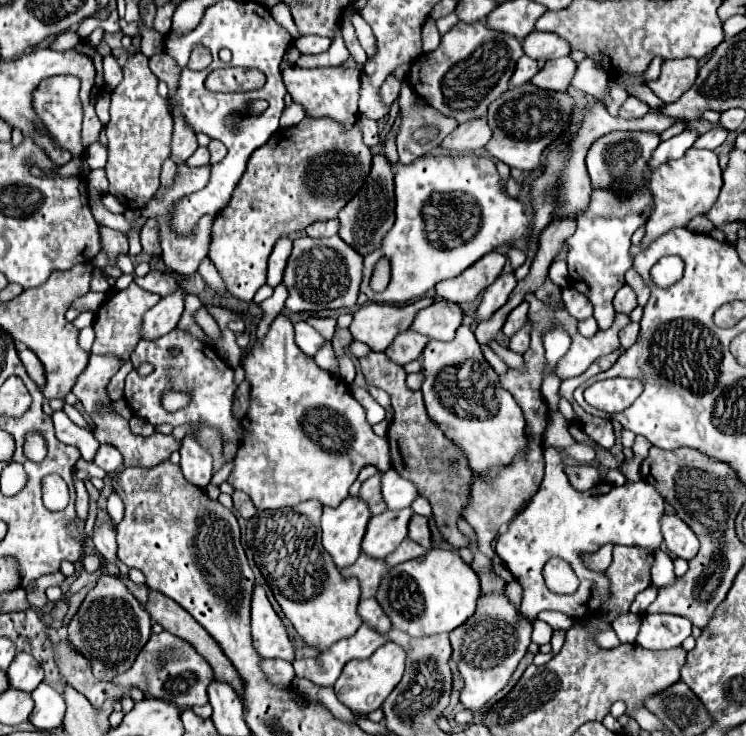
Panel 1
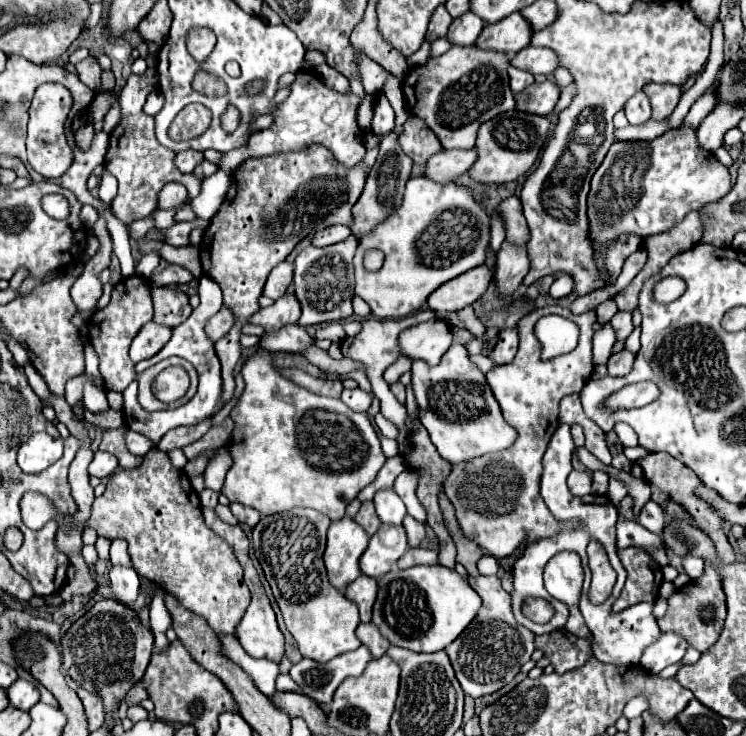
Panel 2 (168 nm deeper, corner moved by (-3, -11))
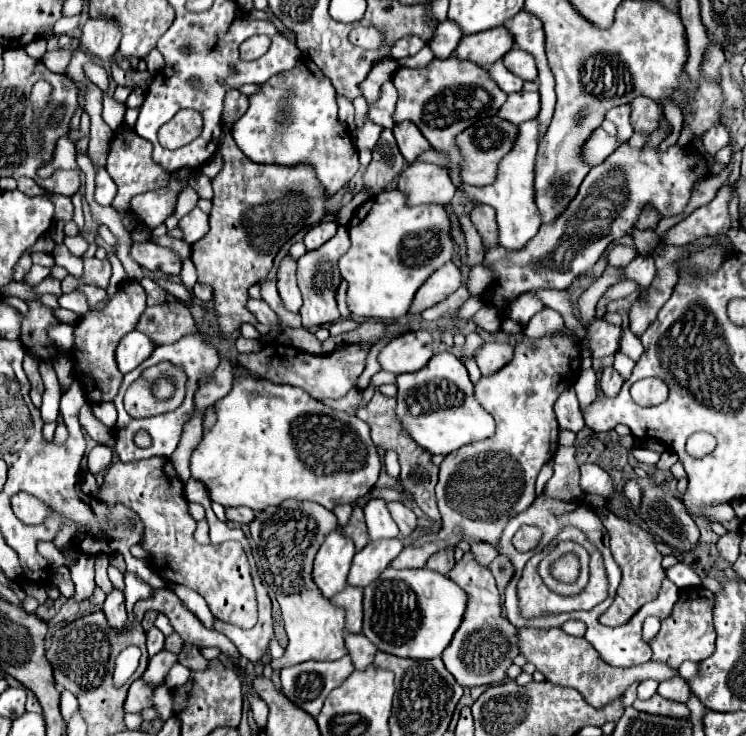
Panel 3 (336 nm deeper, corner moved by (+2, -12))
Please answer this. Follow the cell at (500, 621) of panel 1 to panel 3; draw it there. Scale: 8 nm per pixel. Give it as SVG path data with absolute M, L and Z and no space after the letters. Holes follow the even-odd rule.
M467 552L461 562L457 562L455 568L449 572L449 578L467 592L469 602L457 634L453 636L449 648L445 648L443 652L443 662L447 670L463 688L493 686L505 682L507 668L513 664L513 658L519 656L519 640L517 628L511 626L509 620L503 616L501 596L495 586L493 574L489 572L489 568L481 568L475 562L473 554Z

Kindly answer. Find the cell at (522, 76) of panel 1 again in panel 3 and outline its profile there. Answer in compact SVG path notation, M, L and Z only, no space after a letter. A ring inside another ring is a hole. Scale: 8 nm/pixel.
M497 60L495 64L491 64L489 74L491 74L491 78L499 84L499 88L501 88L503 92L507 92L507 94L519 92L519 90L523 88L523 80L521 80L519 76L515 76L513 72L509 72L509 70L501 64L501 60Z

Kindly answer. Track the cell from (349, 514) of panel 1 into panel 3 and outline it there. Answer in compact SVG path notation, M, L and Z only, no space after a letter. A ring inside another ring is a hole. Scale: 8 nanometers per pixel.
M341 530L327 534L313 562L313 580L323 596L331 598L347 586L347 574L355 556L355 544Z

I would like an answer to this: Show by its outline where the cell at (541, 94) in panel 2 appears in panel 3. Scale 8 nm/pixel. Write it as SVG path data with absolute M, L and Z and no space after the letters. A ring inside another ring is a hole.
M521 90L521 92L509 94L507 102L499 110L499 116L503 120L513 122L513 124L521 124L521 122L533 120L539 110L541 110L539 92L525 92L525 90Z

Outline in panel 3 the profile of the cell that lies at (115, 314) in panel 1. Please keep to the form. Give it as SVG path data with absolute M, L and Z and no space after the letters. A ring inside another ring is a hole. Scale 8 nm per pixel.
M125 280L119 284L117 292L111 296L111 300L105 304L103 310L91 310L75 324L75 348L71 352L71 358L75 362L75 370L79 372L79 376L85 378L87 398L91 404L115 400L123 380L123 374L117 368L115 350L121 338L131 330L135 330L137 320L141 318L145 306L147 296L141 284L137 280Z

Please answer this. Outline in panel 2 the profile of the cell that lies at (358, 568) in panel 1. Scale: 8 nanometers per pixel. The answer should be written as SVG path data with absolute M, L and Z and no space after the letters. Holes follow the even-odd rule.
M360 575L354 579L344 593L350 601L354 601L360 609L360 621L368 623L372 617L372 605L376 599L376 579L370 579L366 575Z

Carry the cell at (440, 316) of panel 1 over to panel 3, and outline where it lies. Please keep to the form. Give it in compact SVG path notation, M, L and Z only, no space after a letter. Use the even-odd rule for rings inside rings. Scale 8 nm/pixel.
M411 330L403 336L393 338L379 354L379 364L383 370L393 374L417 372L433 356L433 336L427 330Z

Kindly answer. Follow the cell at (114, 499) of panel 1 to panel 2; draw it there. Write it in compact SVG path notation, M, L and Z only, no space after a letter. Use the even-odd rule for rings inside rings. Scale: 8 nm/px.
M114 539L110 547L110 561L112 565L122 565L122 567L132 567L130 555L128 555L128 545L124 539Z

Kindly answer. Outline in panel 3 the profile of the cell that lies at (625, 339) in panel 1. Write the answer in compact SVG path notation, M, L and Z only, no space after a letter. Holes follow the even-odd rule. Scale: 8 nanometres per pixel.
M605 368L603 374L601 374L601 380L599 380L599 388L607 394L607 396L617 396L617 392L621 390L623 386L623 378L621 374L615 370L615 368Z

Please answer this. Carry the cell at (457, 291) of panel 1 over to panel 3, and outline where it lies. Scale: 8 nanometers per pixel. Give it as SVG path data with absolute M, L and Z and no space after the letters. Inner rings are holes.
M453 262L445 264L443 268L439 268L415 294L415 300L411 304L411 314L421 314L423 310L443 302L447 296L451 296L461 284L463 284L463 274L461 268Z

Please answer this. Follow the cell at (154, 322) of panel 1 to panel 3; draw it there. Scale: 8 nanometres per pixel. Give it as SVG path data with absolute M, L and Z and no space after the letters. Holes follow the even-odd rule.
M129 332L117 346L115 350L115 360L117 360L117 366L123 374L127 374L129 370L137 368L145 358L149 358L149 354L153 352L155 344L153 340L149 340L143 332Z

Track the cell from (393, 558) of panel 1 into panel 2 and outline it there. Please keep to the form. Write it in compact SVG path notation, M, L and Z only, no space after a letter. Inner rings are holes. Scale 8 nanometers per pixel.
M422 547L408 549L406 555L402 555L402 559L398 559L398 567L408 569L408 567L414 567L414 565L434 565L434 563L438 563L438 553L436 555L430 555L430 553L436 553L436 551L422 549Z

